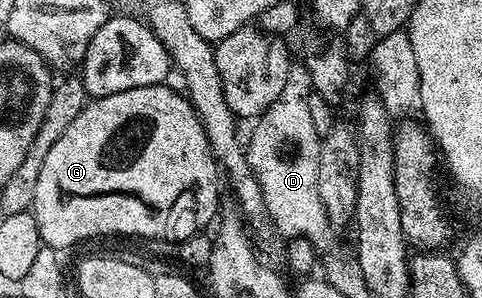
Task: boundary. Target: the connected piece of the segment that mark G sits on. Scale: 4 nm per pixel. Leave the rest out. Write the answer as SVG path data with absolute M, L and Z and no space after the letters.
M167 83L138 86L134 90L122 90L118 94L97 96L84 107L82 114L78 114L78 118L74 118L74 122L64 126L58 142L54 142L54 146L50 146L50 154L46 154L46 158L42 162L42 170L38 174L38 187L34 189L34 202L30 209L38 222L40 239L47 247L65 250L64 248L70 247L71 244L76 244L79 240L88 240L91 236L160 238L165 235L163 232L167 230L176 208L178 211L184 212L187 208L196 207L196 228L200 230L207 229L207 224L212 219L214 219L213 221L217 219L216 203L220 200L220 188L216 185L218 165L208 145L206 130L202 126L198 114L193 110L187 95L183 91L175 92L174 89L168 87Z

